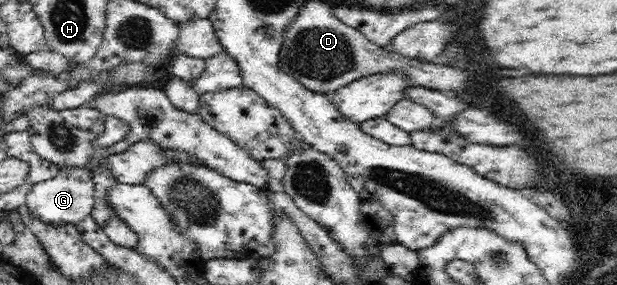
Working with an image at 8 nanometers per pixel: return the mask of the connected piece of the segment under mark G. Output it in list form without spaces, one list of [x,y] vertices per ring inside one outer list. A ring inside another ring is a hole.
[[[89,167],[61,168],[47,181],[36,183],[26,197],[26,206],[30,215],[45,220],[47,223],[79,223],[92,213],[94,204],[95,182]]]

